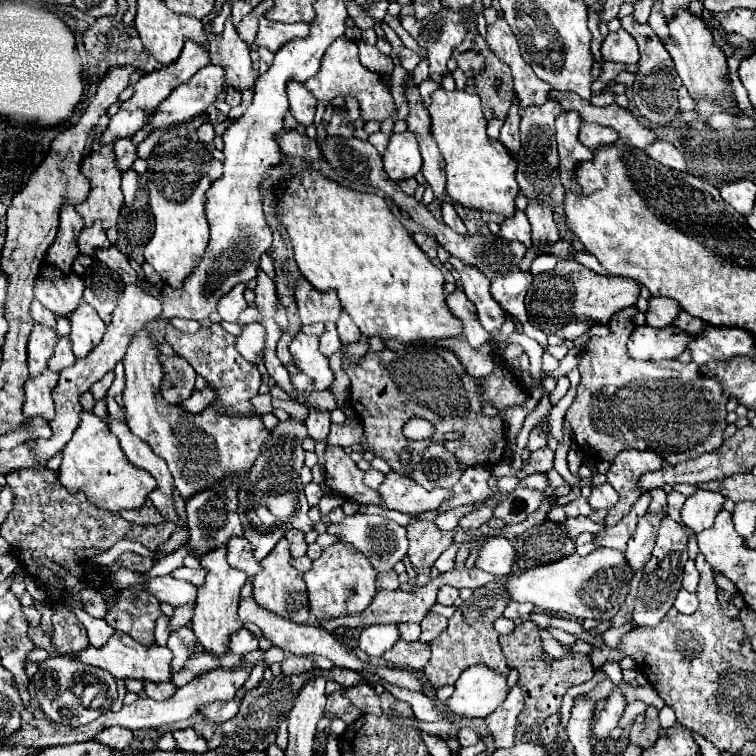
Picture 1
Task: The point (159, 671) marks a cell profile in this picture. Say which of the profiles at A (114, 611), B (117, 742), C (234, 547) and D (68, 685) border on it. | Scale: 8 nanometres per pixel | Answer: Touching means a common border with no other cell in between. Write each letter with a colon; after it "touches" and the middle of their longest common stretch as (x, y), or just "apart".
A: touches (134, 638)
B: apart
C: apart
D: touches (95, 666)

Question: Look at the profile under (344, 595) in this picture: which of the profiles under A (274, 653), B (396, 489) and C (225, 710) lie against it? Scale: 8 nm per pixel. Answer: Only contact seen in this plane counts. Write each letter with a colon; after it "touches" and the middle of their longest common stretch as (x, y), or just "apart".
A: apart
B: apart
C: apart

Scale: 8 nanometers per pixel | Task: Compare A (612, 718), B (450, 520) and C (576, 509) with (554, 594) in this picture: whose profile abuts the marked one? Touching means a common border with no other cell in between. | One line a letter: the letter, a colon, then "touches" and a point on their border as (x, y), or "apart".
A: apart
B: apart
C: apart

